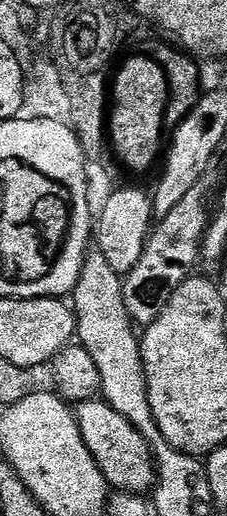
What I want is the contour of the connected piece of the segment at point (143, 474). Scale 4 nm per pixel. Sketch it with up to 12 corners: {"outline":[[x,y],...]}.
{"outline":[[104,399],[80,402],[83,443],[105,482],[148,494],[147,439]]}

